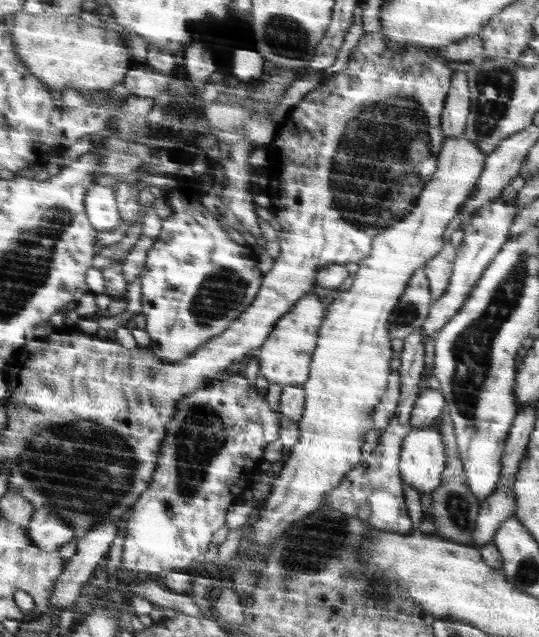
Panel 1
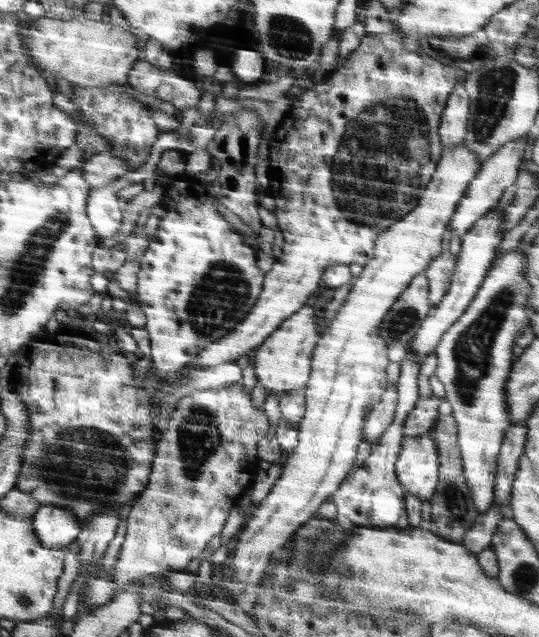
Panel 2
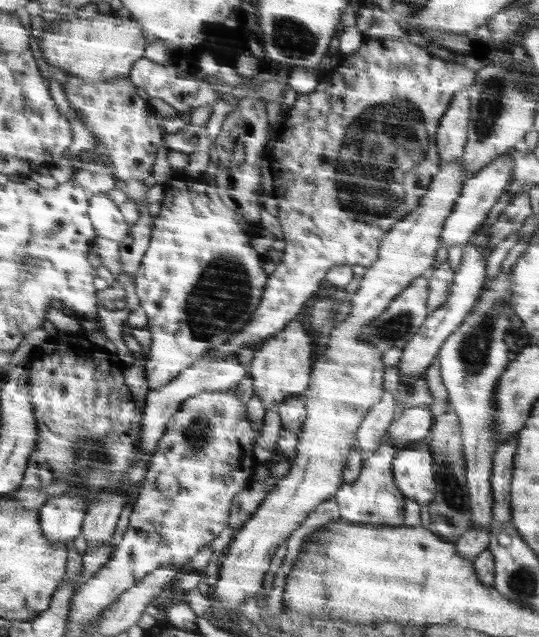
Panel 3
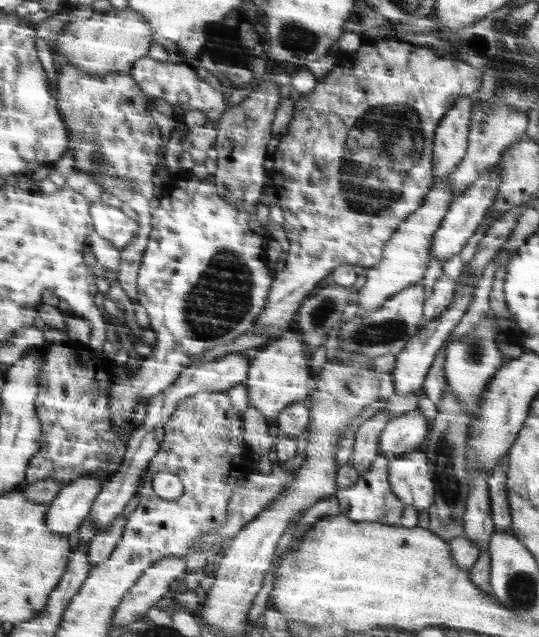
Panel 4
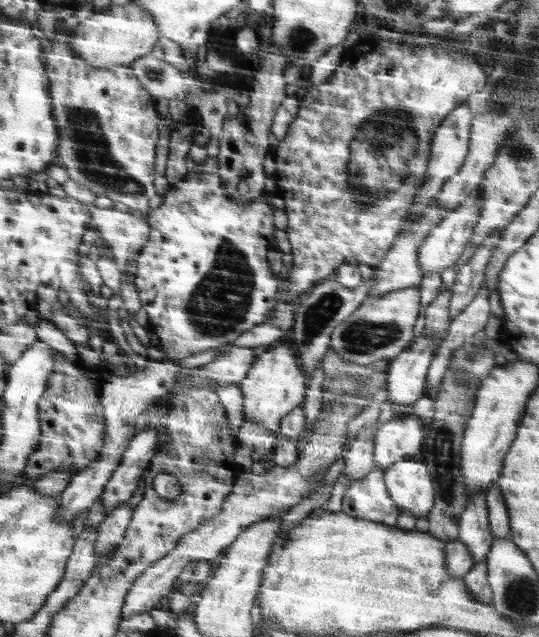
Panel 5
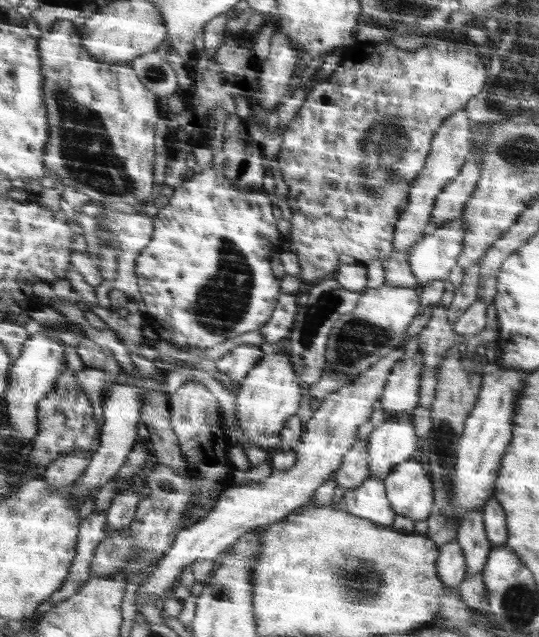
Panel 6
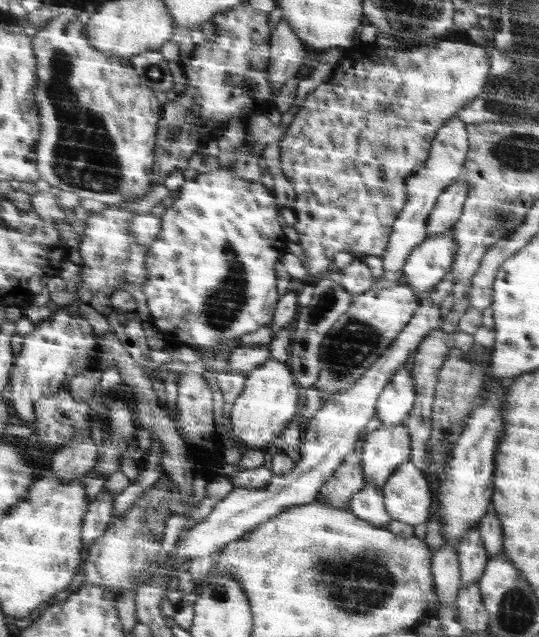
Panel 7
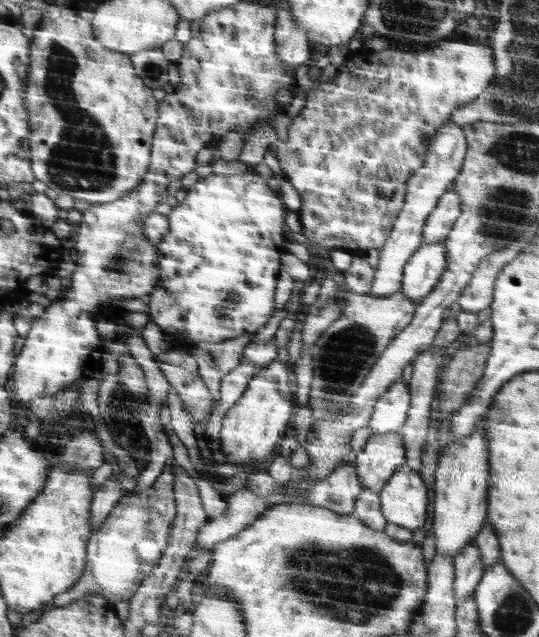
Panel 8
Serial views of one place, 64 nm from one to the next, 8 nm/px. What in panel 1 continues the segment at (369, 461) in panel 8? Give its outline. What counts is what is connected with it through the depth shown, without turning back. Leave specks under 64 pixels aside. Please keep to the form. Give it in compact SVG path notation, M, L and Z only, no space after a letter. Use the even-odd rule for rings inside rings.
M430 388L422 390L411 412L411 430L436 425L442 417L444 406L446 406L446 400L441 390Z

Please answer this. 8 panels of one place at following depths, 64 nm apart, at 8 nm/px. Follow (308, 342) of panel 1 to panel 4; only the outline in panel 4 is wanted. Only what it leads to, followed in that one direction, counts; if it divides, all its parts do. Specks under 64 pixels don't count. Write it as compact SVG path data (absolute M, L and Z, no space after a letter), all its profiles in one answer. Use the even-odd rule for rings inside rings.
M293 328L279 337L270 339L268 344L258 349L255 358L250 360L248 378L245 381L248 389L248 406L254 405L256 410L262 412L268 427L278 420L282 409L306 398L308 380L310 380L308 362L310 356L306 352L306 342L300 332Z

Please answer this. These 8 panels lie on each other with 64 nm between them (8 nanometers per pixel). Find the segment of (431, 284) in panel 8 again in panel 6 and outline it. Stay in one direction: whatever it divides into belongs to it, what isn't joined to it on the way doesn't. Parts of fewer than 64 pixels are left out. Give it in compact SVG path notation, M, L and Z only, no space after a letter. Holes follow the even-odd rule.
M464 215L450 219L439 228L427 231L421 241L410 249L410 269L418 278L420 290L433 280L444 281L456 266L456 258L462 254L462 240L466 228Z

